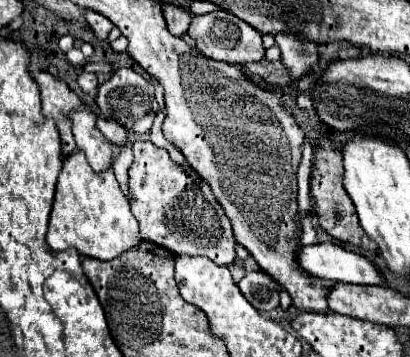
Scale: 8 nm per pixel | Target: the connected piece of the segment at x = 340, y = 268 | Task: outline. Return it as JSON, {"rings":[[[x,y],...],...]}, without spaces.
{"rings":[[[332,242],[300,246],[296,252],[296,262],[304,272],[322,280],[348,282],[348,284],[384,282],[378,270],[372,266],[372,262]]]}

